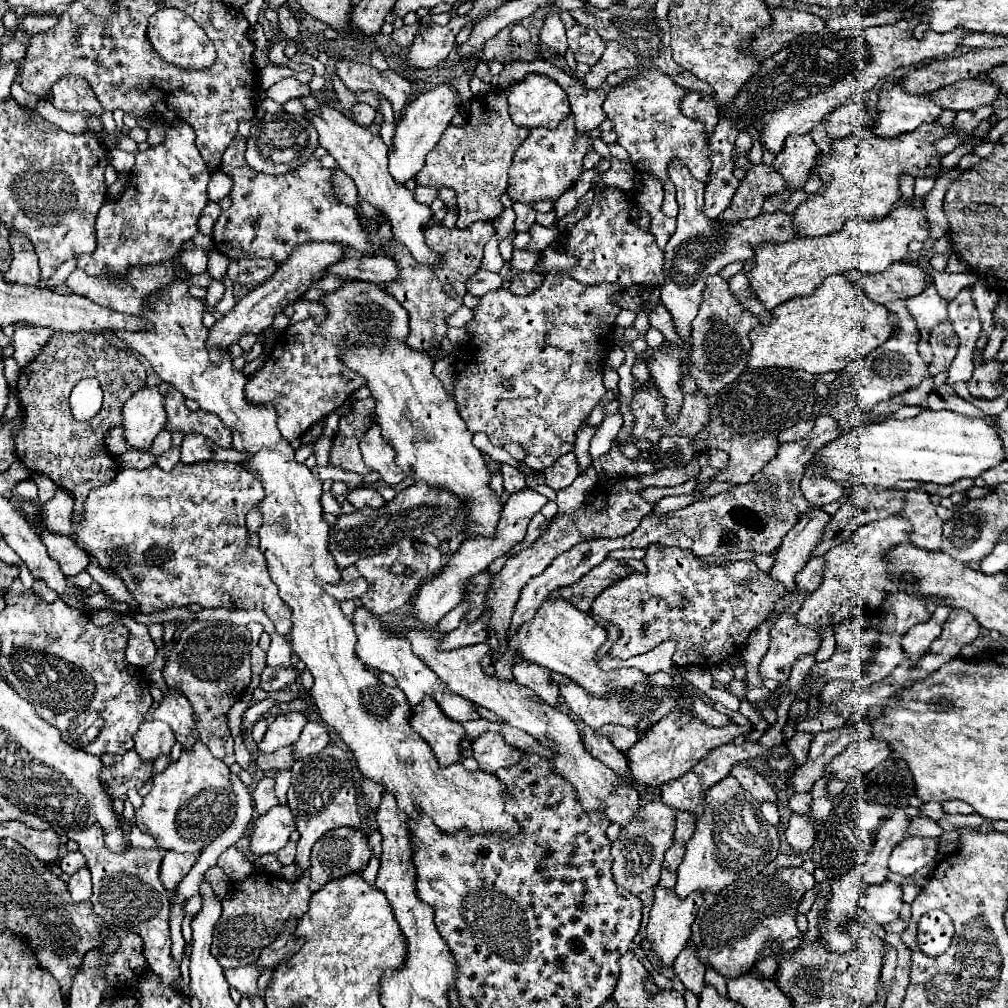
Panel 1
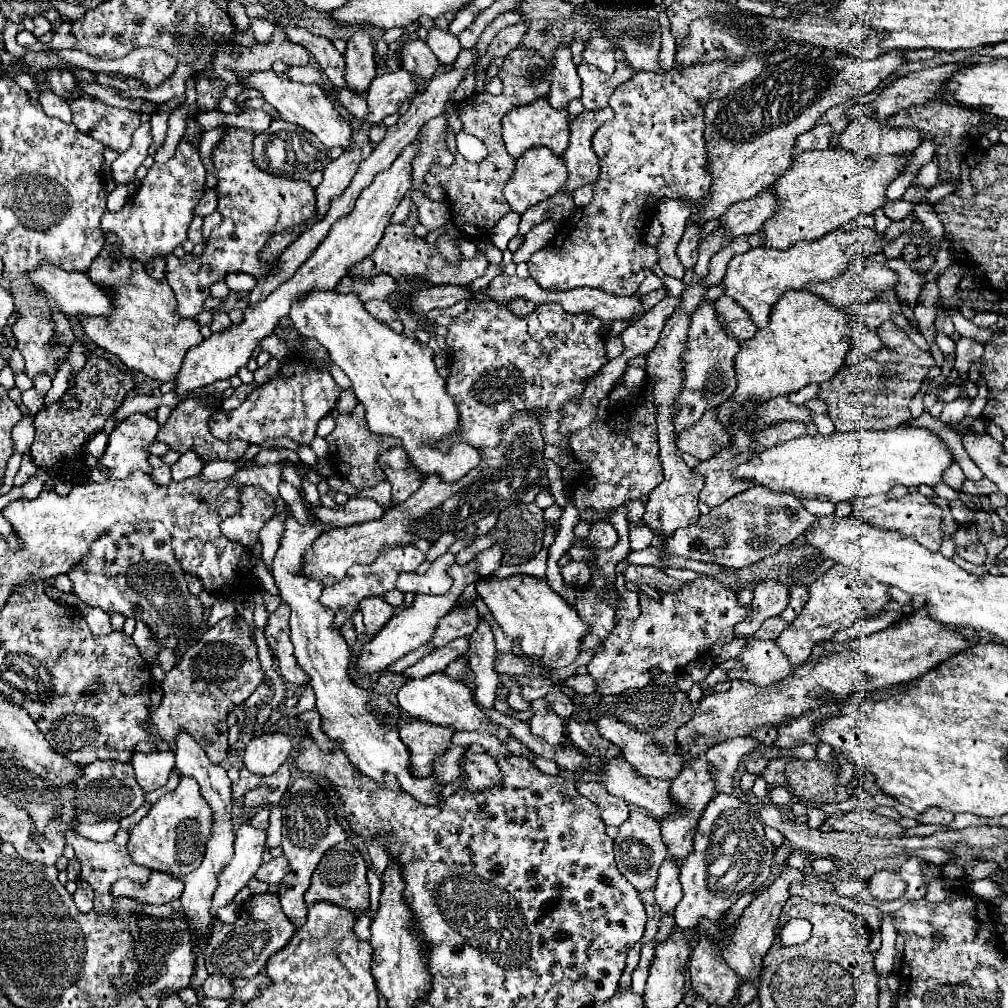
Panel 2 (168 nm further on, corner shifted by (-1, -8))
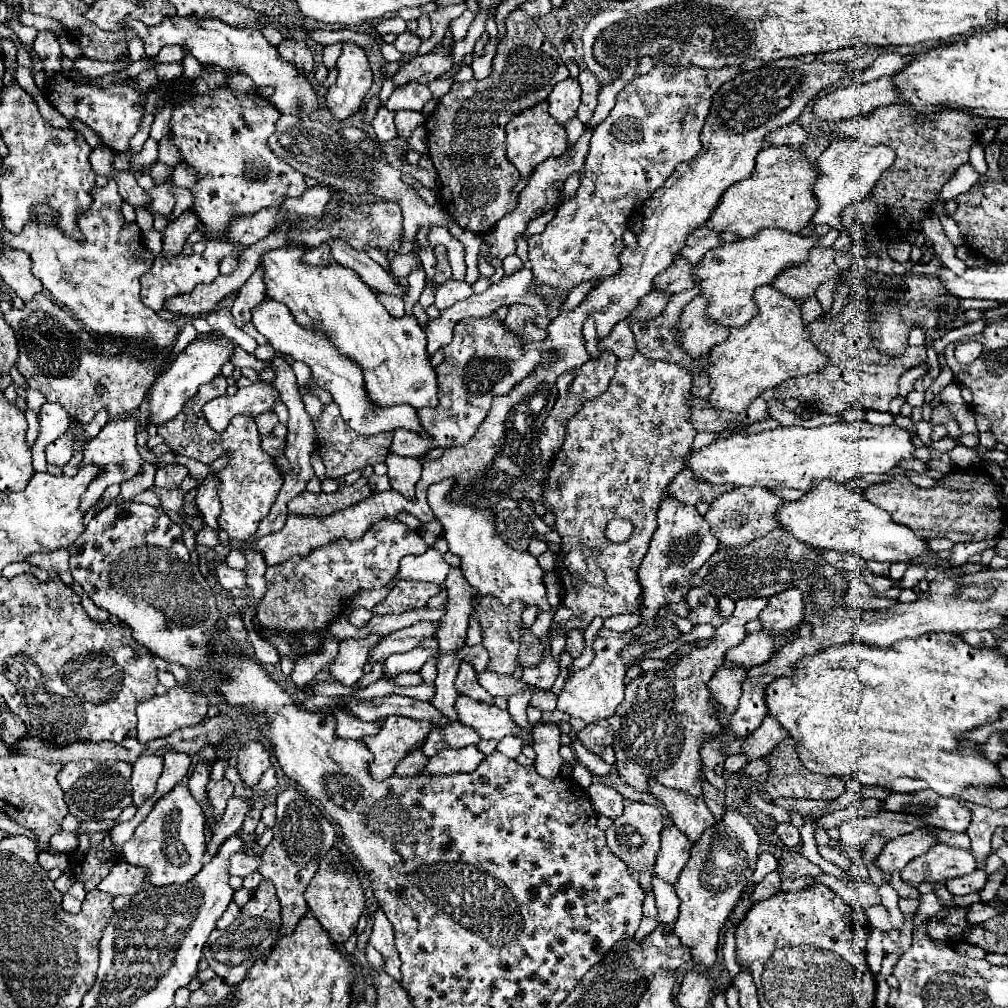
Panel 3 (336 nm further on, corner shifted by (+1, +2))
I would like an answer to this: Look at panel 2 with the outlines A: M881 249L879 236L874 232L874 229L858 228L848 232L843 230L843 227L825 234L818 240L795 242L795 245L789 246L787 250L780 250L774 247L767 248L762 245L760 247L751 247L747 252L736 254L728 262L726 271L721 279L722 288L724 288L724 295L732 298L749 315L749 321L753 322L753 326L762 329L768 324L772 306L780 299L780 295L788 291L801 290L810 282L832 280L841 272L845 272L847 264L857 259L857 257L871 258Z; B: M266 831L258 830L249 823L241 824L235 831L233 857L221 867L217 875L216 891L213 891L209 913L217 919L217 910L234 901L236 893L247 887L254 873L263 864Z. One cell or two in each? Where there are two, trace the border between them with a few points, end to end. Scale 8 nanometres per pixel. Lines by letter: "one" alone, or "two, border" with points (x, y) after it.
A: one
B: one

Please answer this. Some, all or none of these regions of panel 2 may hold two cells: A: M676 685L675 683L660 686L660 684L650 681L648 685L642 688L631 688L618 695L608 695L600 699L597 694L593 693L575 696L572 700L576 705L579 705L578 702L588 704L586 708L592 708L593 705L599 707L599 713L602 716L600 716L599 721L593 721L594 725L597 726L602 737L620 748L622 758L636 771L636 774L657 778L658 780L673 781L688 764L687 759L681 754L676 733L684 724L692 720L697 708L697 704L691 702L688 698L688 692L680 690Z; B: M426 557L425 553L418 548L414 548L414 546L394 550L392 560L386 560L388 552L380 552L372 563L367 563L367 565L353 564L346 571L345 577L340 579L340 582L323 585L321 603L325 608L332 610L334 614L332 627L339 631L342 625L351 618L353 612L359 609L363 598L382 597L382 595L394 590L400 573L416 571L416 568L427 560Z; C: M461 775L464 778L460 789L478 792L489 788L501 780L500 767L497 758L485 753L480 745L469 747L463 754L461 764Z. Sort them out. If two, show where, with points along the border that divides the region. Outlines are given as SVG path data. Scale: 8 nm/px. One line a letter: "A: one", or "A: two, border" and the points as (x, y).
A: one
B: one
C: one

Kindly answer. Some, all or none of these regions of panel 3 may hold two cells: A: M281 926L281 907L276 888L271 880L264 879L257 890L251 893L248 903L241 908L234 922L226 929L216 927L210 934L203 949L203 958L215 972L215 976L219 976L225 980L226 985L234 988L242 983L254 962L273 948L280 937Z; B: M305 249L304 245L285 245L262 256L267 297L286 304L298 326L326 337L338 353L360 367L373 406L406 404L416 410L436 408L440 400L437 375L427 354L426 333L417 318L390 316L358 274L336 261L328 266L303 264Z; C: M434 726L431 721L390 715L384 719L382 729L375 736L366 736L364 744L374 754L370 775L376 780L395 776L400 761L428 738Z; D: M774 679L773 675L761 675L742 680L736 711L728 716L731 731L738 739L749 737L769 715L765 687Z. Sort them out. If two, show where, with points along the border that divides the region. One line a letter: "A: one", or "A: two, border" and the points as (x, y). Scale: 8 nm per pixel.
A: one
B: one
C: one
D: one

